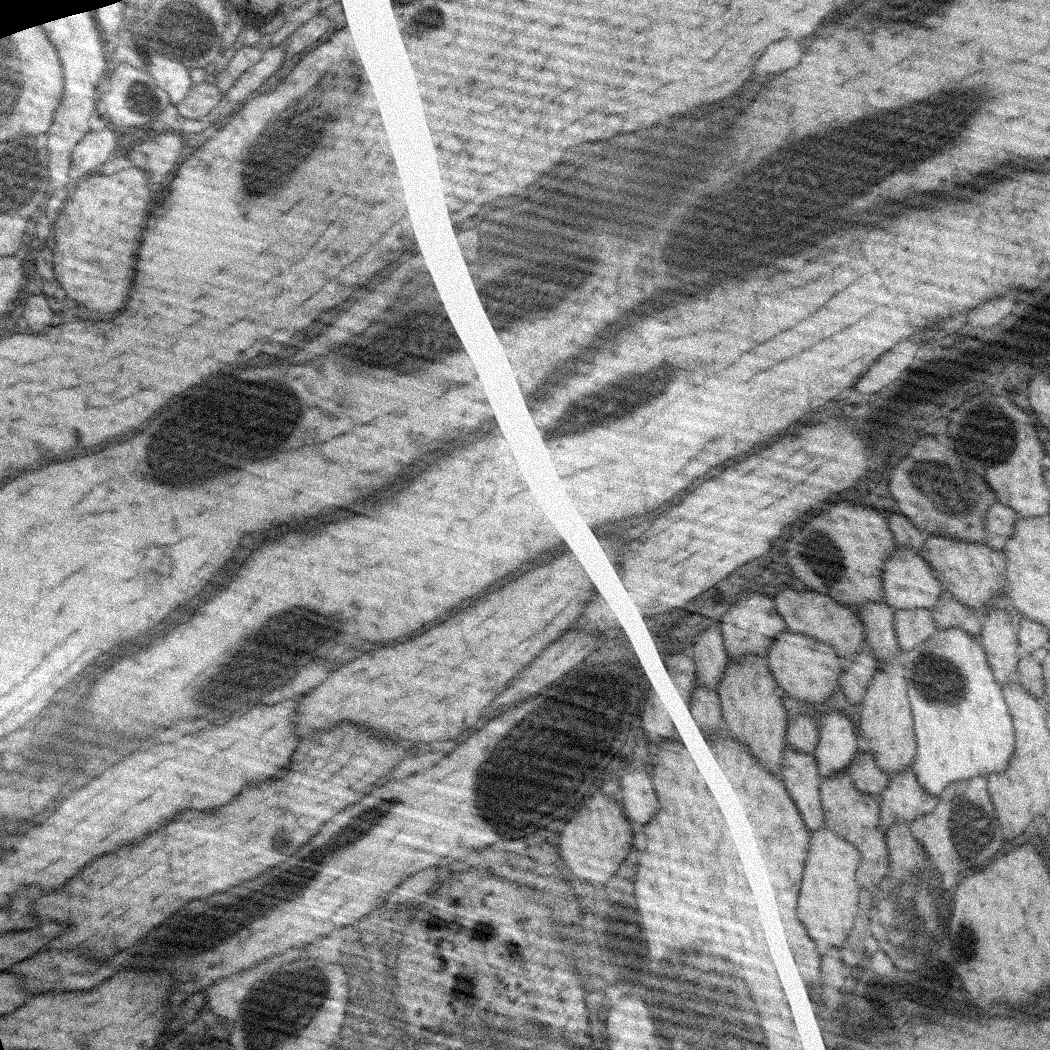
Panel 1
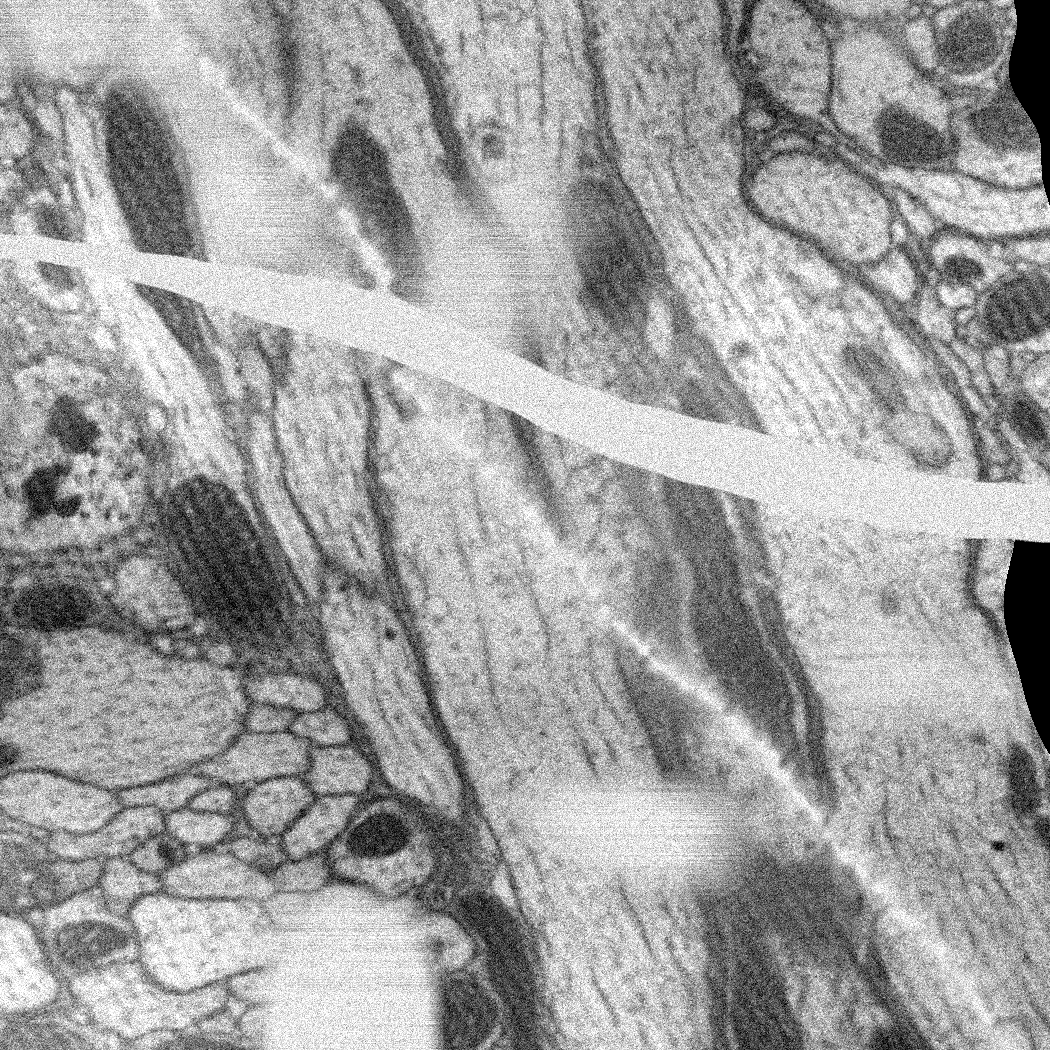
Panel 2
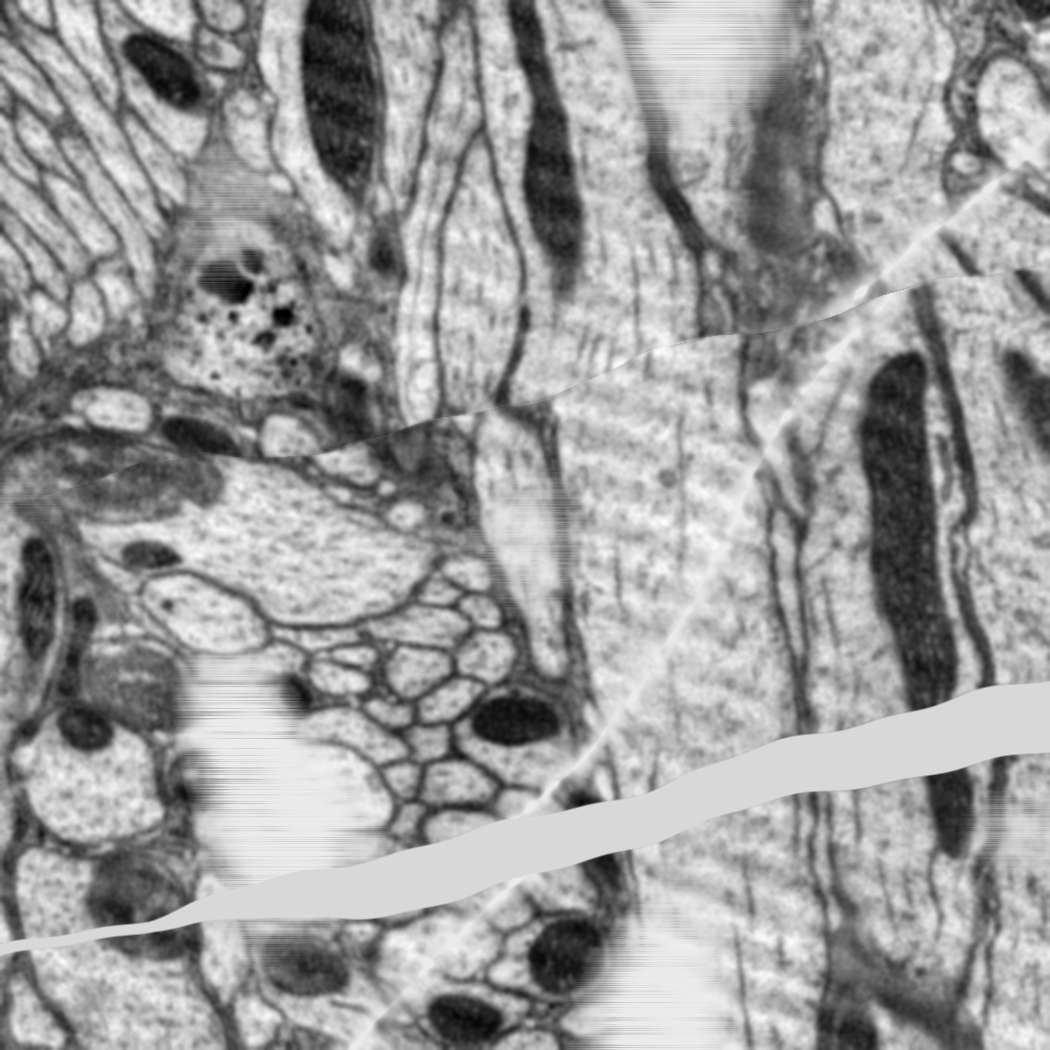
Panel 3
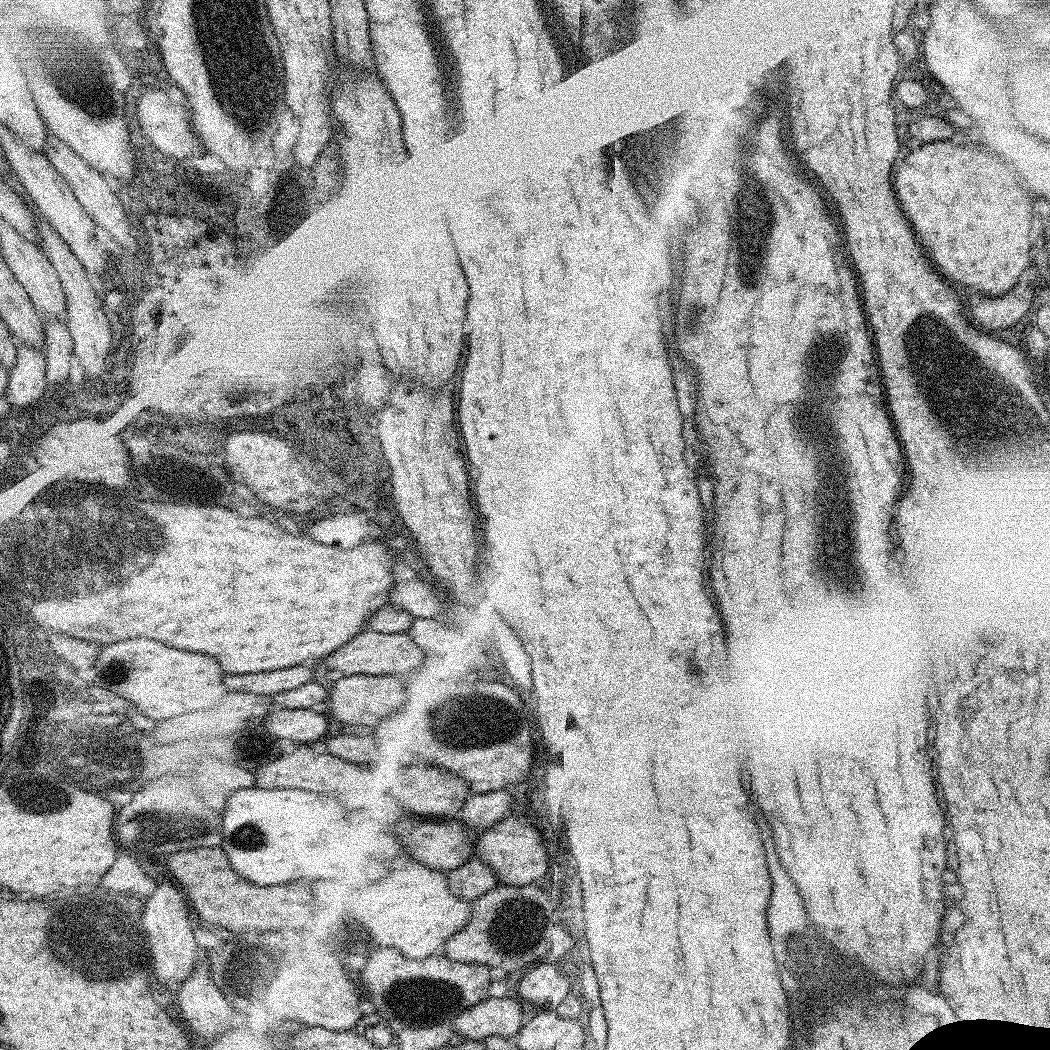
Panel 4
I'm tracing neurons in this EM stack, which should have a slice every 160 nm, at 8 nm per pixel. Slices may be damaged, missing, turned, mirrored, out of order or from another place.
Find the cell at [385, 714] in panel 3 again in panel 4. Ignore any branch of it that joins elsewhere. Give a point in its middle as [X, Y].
[352, 749]

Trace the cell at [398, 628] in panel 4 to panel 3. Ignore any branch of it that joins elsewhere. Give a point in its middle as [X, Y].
[438, 592]

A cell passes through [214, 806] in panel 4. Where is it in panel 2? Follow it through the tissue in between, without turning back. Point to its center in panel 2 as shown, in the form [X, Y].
[121, 883]

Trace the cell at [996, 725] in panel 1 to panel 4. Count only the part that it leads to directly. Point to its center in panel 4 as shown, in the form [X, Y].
[271, 837]

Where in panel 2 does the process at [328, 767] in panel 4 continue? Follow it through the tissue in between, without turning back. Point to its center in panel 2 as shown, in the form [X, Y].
[206, 876]

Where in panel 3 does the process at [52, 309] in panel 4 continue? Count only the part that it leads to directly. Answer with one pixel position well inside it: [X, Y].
[73, 208]

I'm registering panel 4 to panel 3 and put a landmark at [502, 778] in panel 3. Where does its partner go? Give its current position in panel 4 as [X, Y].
[451, 790]

